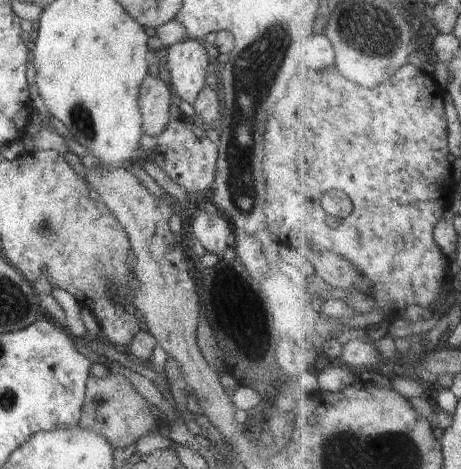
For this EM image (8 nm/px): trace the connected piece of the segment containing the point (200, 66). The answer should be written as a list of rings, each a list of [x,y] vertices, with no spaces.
[[[187,38],[167,48],[162,57],[175,94],[179,94],[181,101],[191,104],[201,89],[207,86],[212,71],[206,44]]]

